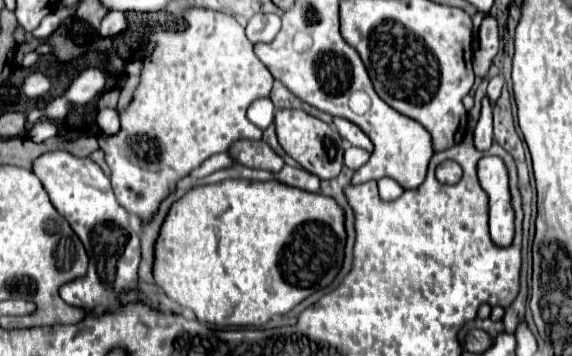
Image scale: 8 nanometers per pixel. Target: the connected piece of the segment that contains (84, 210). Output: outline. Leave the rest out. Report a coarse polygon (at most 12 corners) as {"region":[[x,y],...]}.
{"region":[[41,155],[33,173],[89,255],[61,299],[117,309],[141,247],[89,157]]}

